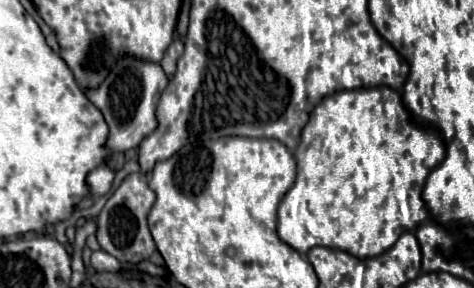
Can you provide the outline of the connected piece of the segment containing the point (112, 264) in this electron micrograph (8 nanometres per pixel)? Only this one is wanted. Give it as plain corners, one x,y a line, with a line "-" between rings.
97,250
91,254
91,266
97,272
117,272
119,270
117,258
113,258
111,254
105,254
103,250

